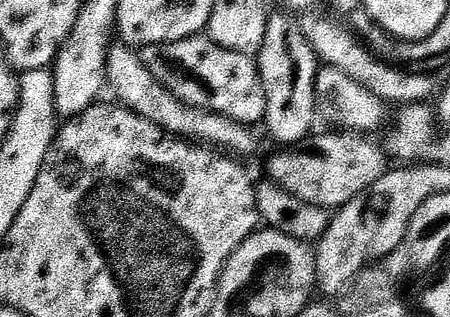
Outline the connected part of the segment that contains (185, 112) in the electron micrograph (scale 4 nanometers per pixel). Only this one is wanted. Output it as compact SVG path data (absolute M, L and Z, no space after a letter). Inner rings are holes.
M113 44L108 47L106 86L109 91L113 90L116 93L115 101L119 105L150 120L150 124L154 124L166 134L171 134L181 140L191 140L196 144L207 144L209 147L219 148L233 155L252 154L256 150L256 138L249 127L221 114L182 104L182 100L178 100L175 92L162 88L162 84L158 84L158 80L150 76L146 64L142 64L139 53L131 46ZM228 150L233 150L233 152Z

